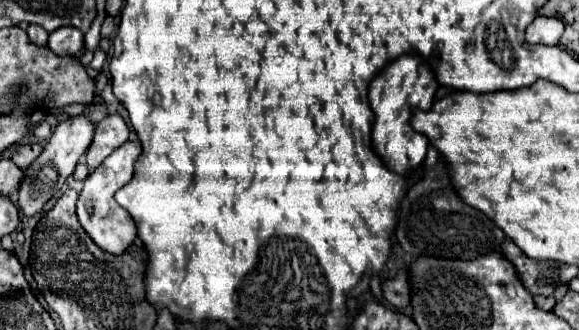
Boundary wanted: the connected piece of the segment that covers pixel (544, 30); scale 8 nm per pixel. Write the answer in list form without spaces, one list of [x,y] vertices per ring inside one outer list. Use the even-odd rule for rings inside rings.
[[[537,16],[537,20],[527,26],[525,40],[529,44],[549,44],[549,46],[557,46],[561,34],[563,34],[563,24],[559,20]]]

